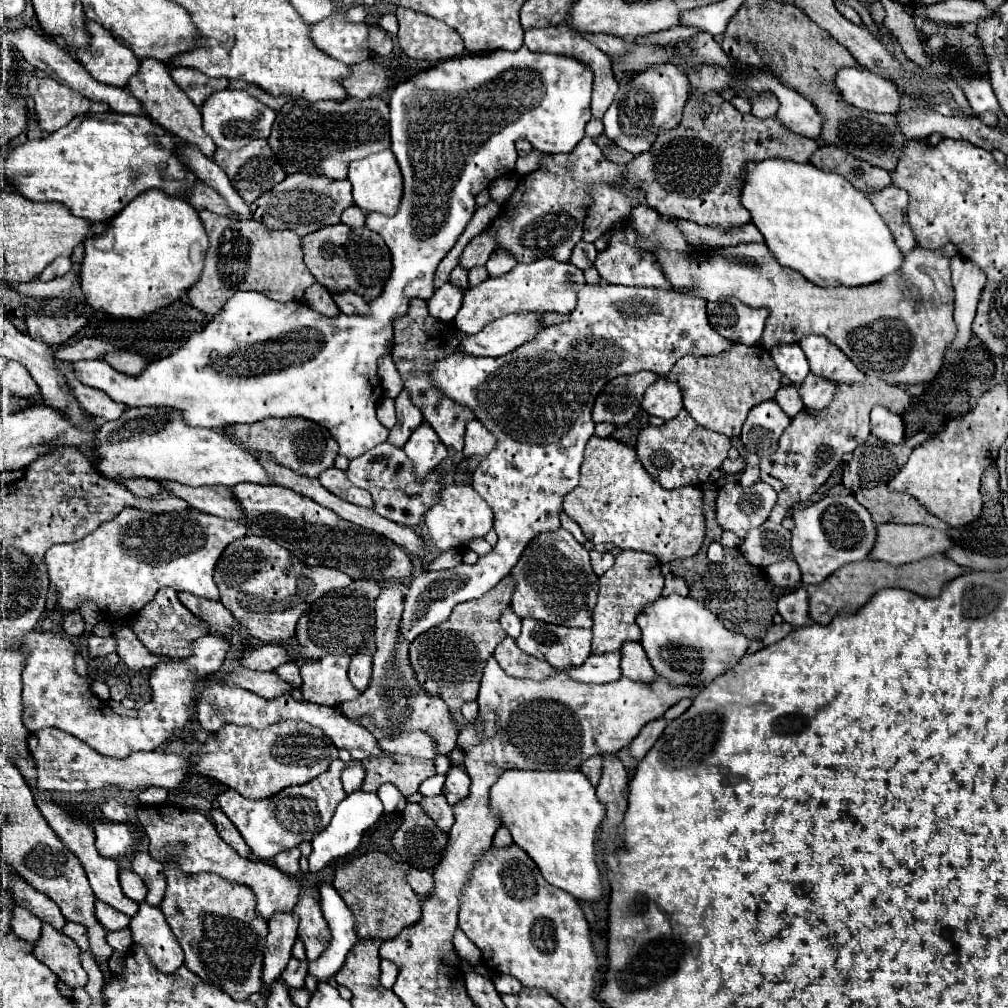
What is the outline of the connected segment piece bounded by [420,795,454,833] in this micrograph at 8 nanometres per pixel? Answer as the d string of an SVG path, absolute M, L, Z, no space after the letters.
M438 795L438 797L424 797L420 801L420 805L424 807L424 811L434 819L434 823L444 831L448 833L452 823L454 823L454 813L452 813L452 807L448 805L446 797L444 795Z

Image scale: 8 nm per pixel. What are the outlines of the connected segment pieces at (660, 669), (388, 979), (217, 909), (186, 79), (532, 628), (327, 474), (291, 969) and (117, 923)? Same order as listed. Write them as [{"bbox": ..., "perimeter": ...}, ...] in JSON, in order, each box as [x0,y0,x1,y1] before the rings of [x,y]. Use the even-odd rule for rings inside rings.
[{"bbox":[636,593,752,685],"perimeter":[[[672,593],[660,597],[636,617],[642,631],[642,647],[656,671],[656,675],[666,677],[674,685],[706,685],[716,677],[724,675],[734,659],[746,655],[752,639],[742,637],[742,633],[728,631],[714,613],[710,613],[702,603]]]},{"bbox":[380,959,398,989],"perimeter":[[[384,959],[384,961],[380,963],[380,969],[382,969],[382,973],[380,973],[380,983],[387,989],[392,989],[394,981],[396,981],[396,975],[398,975],[398,967],[396,967],[392,961]]]},{"bbox":[160,861,268,1001],"perimeter":[[[174,861],[164,863],[164,873],[166,893],[160,909],[184,949],[184,965],[236,1001],[246,1001],[252,993],[258,993],[262,989],[262,951],[266,947],[268,921],[258,917],[254,891],[214,873],[186,877]]]},{"bbox":[170,67,230,107],"perimeter":[[[174,67],[170,71],[174,83],[190,97],[190,101],[200,107],[212,93],[222,91],[228,87],[230,79],[212,79],[208,75],[202,75],[198,69],[186,69],[186,67]]]},{"bbox":[516,619,592,669],"perimeter":[[[522,619],[522,633],[516,639],[516,645],[526,651],[528,655],[548,661],[556,669],[570,669],[582,665],[586,657],[590,655],[590,643],[592,643],[592,631],[590,629],[570,629],[562,625],[552,625],[536,619]]]},{"bbox":[318,467,374,509],"perimeter":[[[330,467],[330,469],[322,471],[318,479],[320,479],[320,483],[322,483],[328,491],[336,493],[336,495],[342,497],[344,501],[350,501],[350,503],[354,503],[354,505],[362,505],[362,507],[372,509],[374,501],[372,501],[370,493],[366,493],[364,489],[352,485],[352,483],[348,481],[348,477],[346,477],[344,471],[340,471],[340,469],[336,469],[336,467]]]},{"bbox":[282,959,308,989],"perimeter":[[[290,959],[290,965],[284,969],[282,979],[294,987],[294,989],[302,989],[304,987],[304,977],[306,977],[306,969],[308,969],[308,961],[306,959]]]},{"bbox":[94,901,130,931],"perimeter":[[[96,901],[96,911],[94,911],[98,923],[106,929],[106,931],[120,931],[126,929],[130,925],[130,919],[124,913],[118,913],[116,909],[112,909],[110,905]]]}]

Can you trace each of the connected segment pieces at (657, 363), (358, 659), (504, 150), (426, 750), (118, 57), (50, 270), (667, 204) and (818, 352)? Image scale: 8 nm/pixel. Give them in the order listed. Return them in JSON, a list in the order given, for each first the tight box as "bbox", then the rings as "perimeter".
[{"bbox":[400,285,734,641],"perimeter":[[[584,285],[578,293],[578,307],[574,309],[574,313],[570,313],[568,323],[546,327],[534,341],[524,343],[514,353],[496,359],[452,355],[436,361],[432,377],[442,393],[458,401],[460,405],[470,407],[476,413],[476,419],[480,419],[498,437],[498,447],[478,465],[472,483],[476,493],[490,505],[494,513],[498,543],[492,547],[490,553],[486,553],[486,557],[480,557],[476,565],[460,563],[454,569],[424,571],[414,577],[414,583],[410,585],[410,591],[404,599],[400,627],[402,637],[406,641],[414,641],[420,633],[446,621],[454,605],[470,599],[480,599],[512,571],[530,539],[544,531],[556,531],[560,527],[562,499],[578,485],[584,447],[594,435],[594,399],[608,381],[642,369],[654,371],[664,377],[684,355],[710,357],[724,353],[732,345],[734,343],[730,339],[724,339],[710,327],[706,317],[706,301],[700,297],[690,297],[672,289],[664,291],[618,285]]]},{"bbox":[348,653,372,691],"perimeter":[[[370,653],[352,655],[350,667],[348,667],[348,677],[350,677],[352,685],[358,691],[364,691],[370,683],[370,675],[372,675],[372,655]]]},{"bbox":[74,45,594,459],"perimeter":[[[522,45],[518,51],[496,49],[494,53],[486,53],[486,55],[462,55],[456,59],[446,59],[444,63],[440,61],[438,65],[422,69],[422,71],[406,69],[404,65],[398,65],[398,69],[402,69],[402,73],[398,73],[398,81],[396,81],[392,95],[390,95],[390,129],[392,129],[392,151],[398,159],[398,165],[402,169],[402,177],[404,177],[404,197],[402,197],[400,211],[394,217],[386,217],[380,213],[368,213],[366,215],[366,227],[380,233],[392,251],[390,281],[386,281],[386,289],[374,301],[368,301],[370,315],[344,315],[344,313],[340,313],[338,317],[326,317],[326,315],[316,313],[314,309],[310,309],[302,301],[290,301],[286,305],[286,303],[278,303],[274,299],[268,299],[266,295],[256,293],[256,291],[240,291],[224,305],[224,309],[204,329],[196,331],[178,351],[174,351],[170,357],[148,363],[146,369],[138,377],[118,373],[116,369],[112,369],[102,359],[76,361],[74,363],[76,377],[84,385],[90,385],[94,389],[104,391],[110,399],[114,399],[116,403],[124,403],[126,407],[174,407],[174,409],[182,411],[182,421],[186,421],[186,425],[190,425],[190,427],[222,429],[222,427],[234,425],[234,423],[256,423],[256,421],[266,419],[266,417],[304,417],[308,421],[314,421],[314,423],[326,427],[330,431],[330,435],[336,439],[336,443],[340,447],[340,455],[344,455],[348,459],[356,459],[356,457],[364,455],[366,451],[374,449],[376,445],[384,443],[388,439],[390,431],[386,427],[382,427],[382,423],[376,419],[377,405],[383,397],[382,385],[380,383],[376,385],[376,381],[380,381],[378,379],[378,359],[392,353],[392,345],[394,345],[394,327],[392,325],[394,325],[394,321],[408,313],[408,305],[412,299],[416,299],[416,297],[418,299],[430,299],[434,295],[434,289],[436,289],[434,287],[434,273],[436,273],[438,263],[454,247],[454,243],[458,241],[458,237],[466,229],[470,217],[474,215],[476,195],[482,189],[488,189],[494,179],[498,179],[498,177],[502,177],[514,169],[514,165],[516,165],[514,143],[518,139],[528,139],[532,143],[532,147],[542,149],[542,151],[546,147],[546,153],[570,153],[580,143],[580,139],[584,137],[584,125],[592,117],[590,115],[590,95],[592,95],[592,83],[594,83],[592,69],[588,65],[574,61],[574,57],[558,57],[558,55],[550,55],[550,53],[530,53],[530,49],[526,49],[526,45]]]},{"bbox":[358,717,438,759],"perimeter":[[[364,717],[364,719],[358,719],[358,723],[374,733],[380,747],[386,753],[410,755],[410,757],[420,757],[420,759],[434,759],[438,755],[434,749],[434,741],[430,741],[430,737],[422,731],[410,731],[410,733],[402,733],[398,737],[382,737],[382,731],[378,731],[374,727],[372,719]]]},{"bbox":[74,21,140,87],"perimeter":[[[86,21],[86,31],[90,35],[90,43],[74,53],[76,61],[84,65],[96,81],[126,87],[128,79],[138,71],[140,61],[130,49],[114,41],[114,35],[108,29],[102,29],[96,21]]]},{"bbox":[40,257,72,281],"perimeter":[[[58,257],[58,259],[54,259],[54,261],[40,273],[40,279],[42,279],[42,281],[50,281],[50,279],[54,279],[54,277],[62,277],[64,273],[70,271],[70,267],[72,267],[70,259]]]},{"bbox":[626,93,818,229],"perimeter":[[[694,93],[684,105],[684,117],[676,129],[660,133],[650,151],[638,155],[626,165],[626,177],[630,177],[626,181],[644,189],[648,195],[648,207],[658,211],[660,215],[688,219],[698,225],[716,225],[722,229],[750,223],[750,213],[740,203],[746,163],[762,161],[768,157],[788,157],[796,163],[808,163],[810,155],[818,149],[818,143],[814,139],[790,133],[784,125],[780,125],[776,117],[754,119],[752,113],[740,113],[718,93],[708,93],[702,103],[698,101],[698,95],[700,93]]]},{"bbox":[800,335,866,383],"perimeter":[[[822,335],[802,337],[800,347],[806,353],[810,371],[814,375],[836,383],[856,383],[866,377],[832,341],[826,341]]]}]

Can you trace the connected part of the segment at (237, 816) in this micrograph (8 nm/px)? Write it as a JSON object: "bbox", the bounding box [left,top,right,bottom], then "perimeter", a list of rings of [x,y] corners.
{"bbox":[218,759,346,861],"perimeter":[[[336,759],[328,767],[328,771],[324,771],[310,783],[304,783],[298,787],[286,787],[274,797],[260,799],[260,801],[246,799],[234,789],[226,789],[224,793],[218,795],[218,803],[220,803],[220,809],[234,823],[234,827],[240,831],[250,851],[258,859],[268,861],[286,849],[298,847],[302,841],[312,841],[330,823],[336,805],[346,797],[346,791],[340,779],[344,767],[346,763]]]}

